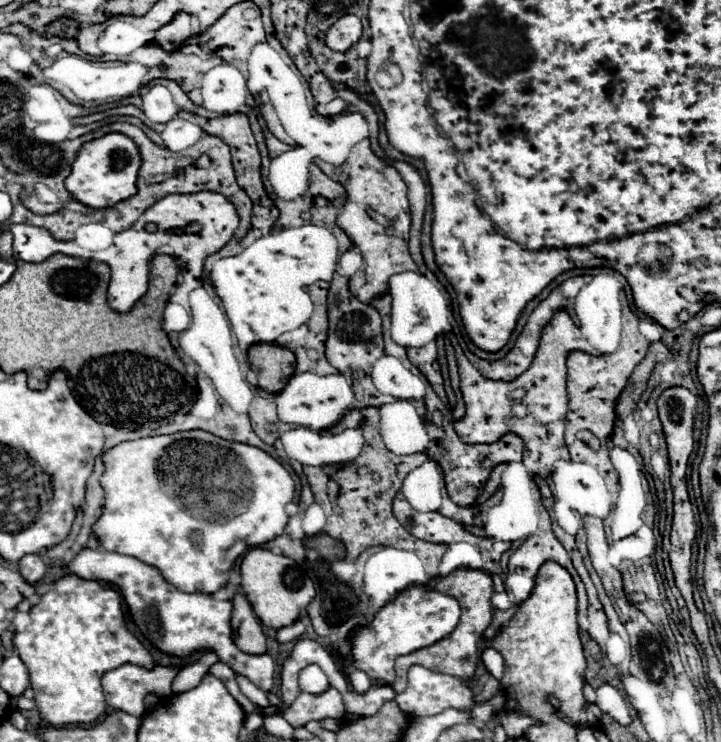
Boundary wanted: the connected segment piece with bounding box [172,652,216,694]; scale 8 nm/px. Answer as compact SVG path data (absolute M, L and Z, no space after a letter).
M204 652L200 656L196 656L196 660L192 664L184 666L176 674L176 678L172 682L172 692L182 694L182 692L188 692L188 690L196 688L200 684L200 680L208 674L212 664L216 664L216 656L212 652Z

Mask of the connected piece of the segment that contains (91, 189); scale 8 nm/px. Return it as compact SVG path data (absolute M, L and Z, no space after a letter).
M108 132L102 138L94 138L82 144L76 160L72 162L72 172L64 180L64 186L78 202L88 208L112 208L138 192L136 180L140 164L142 156L134 140L120 132Z

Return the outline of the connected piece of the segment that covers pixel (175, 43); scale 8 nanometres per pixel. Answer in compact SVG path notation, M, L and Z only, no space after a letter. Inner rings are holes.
M178 12L168 24L164 24L164 28L156 30L156 38L154 40L164 50L176 50L192 34L196 34L192 16L188 16L186 12Z

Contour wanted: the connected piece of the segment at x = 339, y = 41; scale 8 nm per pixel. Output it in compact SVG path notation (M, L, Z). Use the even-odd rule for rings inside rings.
M346 14L342 16L328 32L326 32L326 44L332 50L338 52L346 52L350 46L354 46L358 42L358 38L362 36L362 24L360 18L356 14Z

